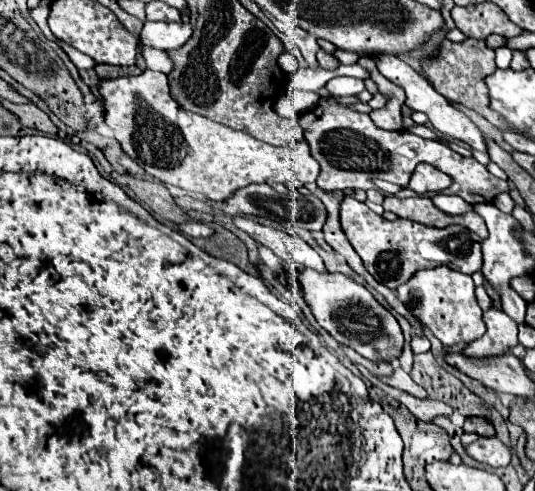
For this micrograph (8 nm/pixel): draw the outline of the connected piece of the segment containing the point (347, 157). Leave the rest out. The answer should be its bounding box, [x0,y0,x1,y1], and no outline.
[298,98,510,204]

